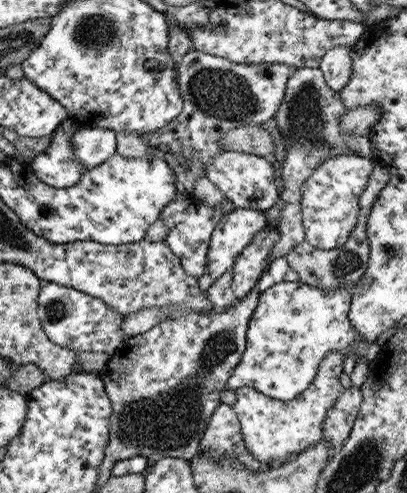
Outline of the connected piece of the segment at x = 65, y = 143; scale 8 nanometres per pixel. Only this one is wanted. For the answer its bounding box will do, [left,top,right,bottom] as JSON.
[28,118,87,186]

